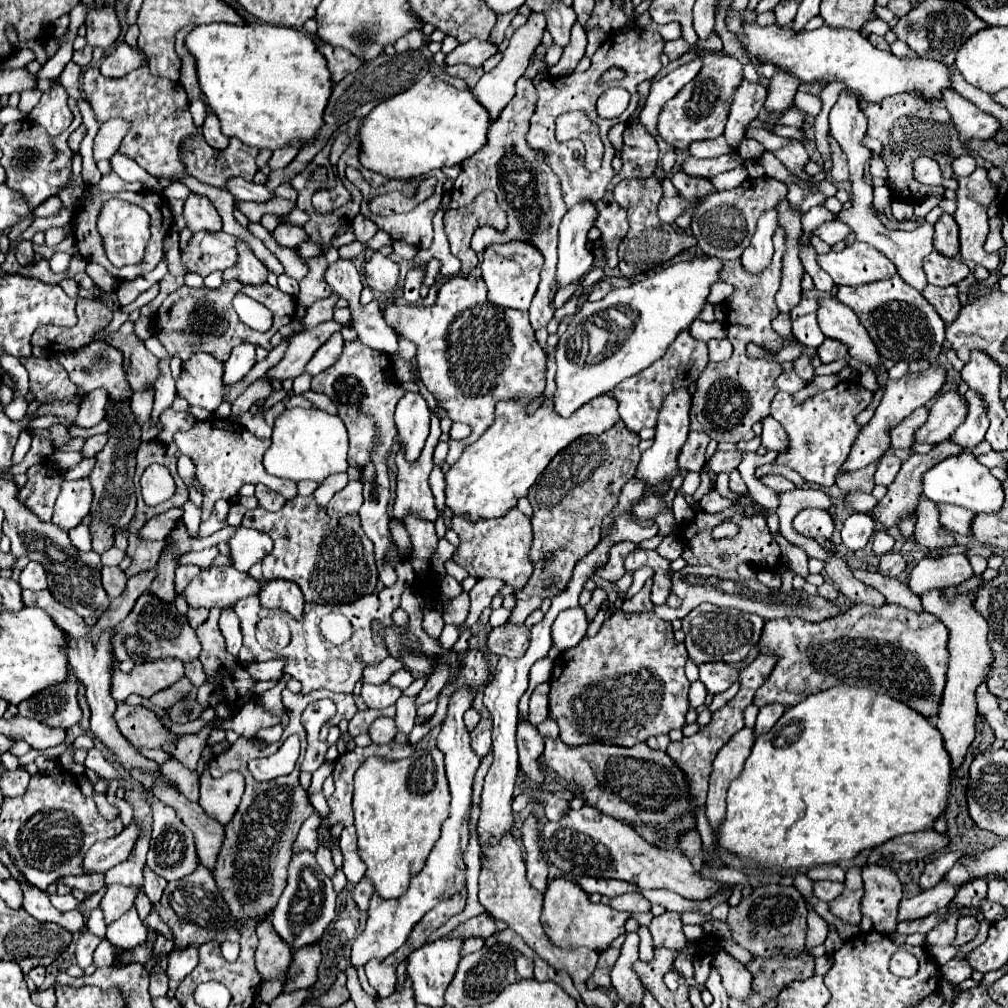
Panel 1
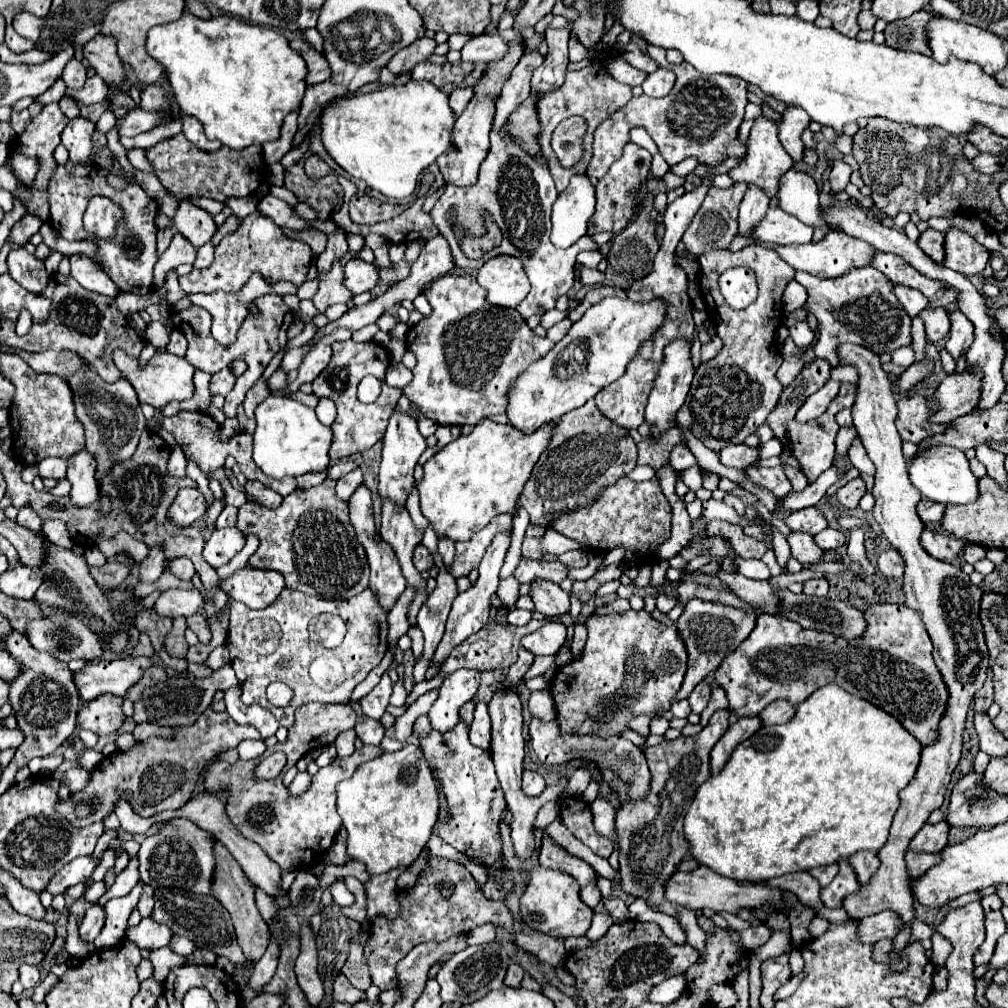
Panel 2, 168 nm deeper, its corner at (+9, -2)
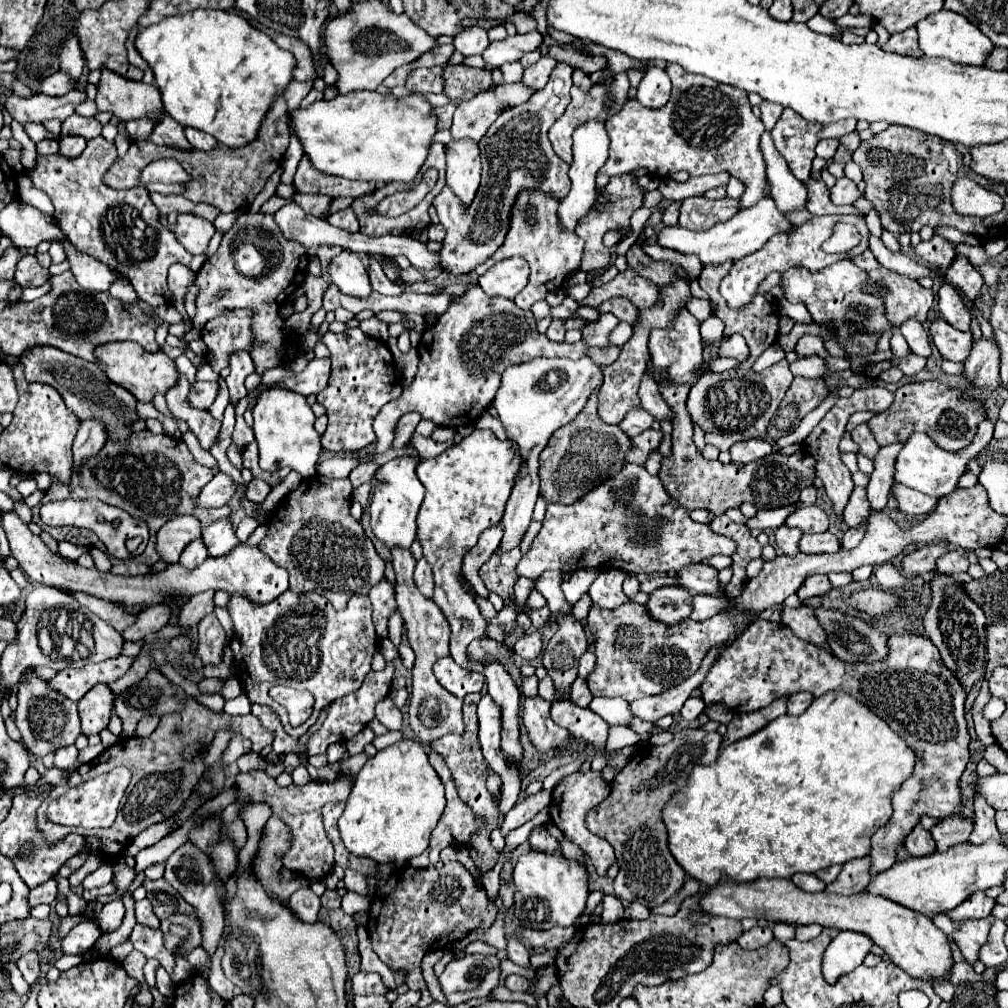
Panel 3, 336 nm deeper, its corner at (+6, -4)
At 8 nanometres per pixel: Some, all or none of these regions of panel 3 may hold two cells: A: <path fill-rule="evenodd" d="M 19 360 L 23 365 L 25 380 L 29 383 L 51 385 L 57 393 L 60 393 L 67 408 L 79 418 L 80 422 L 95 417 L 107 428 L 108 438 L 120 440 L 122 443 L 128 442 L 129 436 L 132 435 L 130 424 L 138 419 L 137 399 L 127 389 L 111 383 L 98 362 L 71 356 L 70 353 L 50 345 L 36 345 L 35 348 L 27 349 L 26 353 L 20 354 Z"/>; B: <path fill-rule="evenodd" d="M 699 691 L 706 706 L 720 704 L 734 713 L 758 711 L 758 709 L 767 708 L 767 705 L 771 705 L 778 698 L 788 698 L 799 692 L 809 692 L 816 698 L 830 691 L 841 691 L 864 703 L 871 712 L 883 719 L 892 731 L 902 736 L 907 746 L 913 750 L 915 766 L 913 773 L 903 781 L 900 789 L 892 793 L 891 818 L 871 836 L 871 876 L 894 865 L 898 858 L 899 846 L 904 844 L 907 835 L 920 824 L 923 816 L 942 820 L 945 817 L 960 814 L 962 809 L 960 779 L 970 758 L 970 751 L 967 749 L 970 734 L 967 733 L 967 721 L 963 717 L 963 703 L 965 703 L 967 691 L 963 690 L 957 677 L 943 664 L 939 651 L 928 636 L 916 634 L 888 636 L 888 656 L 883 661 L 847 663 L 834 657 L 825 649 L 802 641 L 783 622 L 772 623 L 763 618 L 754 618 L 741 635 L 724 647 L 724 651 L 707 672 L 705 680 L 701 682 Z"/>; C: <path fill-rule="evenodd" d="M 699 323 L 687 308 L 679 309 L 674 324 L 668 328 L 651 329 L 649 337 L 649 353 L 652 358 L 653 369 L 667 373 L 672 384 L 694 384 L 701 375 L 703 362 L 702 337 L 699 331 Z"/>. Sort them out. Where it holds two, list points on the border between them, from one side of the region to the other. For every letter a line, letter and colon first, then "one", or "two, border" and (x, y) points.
A: one
B: one
C: one

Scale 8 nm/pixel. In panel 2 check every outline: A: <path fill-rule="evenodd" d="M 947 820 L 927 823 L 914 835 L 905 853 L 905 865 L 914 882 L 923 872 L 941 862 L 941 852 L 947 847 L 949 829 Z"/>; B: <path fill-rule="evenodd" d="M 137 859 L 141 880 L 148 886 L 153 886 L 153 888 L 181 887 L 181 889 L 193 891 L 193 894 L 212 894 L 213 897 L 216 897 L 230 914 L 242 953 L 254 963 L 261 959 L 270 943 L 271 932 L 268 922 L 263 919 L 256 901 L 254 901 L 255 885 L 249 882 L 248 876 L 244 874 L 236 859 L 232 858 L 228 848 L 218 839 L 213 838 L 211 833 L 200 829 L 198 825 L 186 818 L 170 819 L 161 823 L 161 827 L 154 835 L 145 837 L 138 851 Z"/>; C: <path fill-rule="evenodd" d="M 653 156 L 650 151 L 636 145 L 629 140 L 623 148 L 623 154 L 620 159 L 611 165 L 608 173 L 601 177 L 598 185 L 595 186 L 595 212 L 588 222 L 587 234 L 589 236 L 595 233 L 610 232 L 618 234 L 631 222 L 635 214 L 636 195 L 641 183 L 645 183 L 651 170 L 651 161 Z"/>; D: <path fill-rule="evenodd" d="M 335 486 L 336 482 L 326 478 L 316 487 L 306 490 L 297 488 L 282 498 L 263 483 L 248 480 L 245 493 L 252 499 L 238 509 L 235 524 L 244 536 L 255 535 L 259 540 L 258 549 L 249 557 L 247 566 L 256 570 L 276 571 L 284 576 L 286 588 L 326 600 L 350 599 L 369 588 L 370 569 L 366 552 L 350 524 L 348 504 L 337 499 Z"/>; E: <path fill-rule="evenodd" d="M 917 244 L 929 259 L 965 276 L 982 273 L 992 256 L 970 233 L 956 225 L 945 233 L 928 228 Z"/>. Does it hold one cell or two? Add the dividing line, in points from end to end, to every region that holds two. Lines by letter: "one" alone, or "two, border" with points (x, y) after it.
A: two, border (908, 850), (924, 852), (940, 853)
B: two, border (213, 838), (214, 871), (210, 879), (211, 893)
C: one
D: two, border (283, 498), (275, 508), (268, 508), (252, 499)
E: two, border (945, 233), (944, 248), (943, 263)

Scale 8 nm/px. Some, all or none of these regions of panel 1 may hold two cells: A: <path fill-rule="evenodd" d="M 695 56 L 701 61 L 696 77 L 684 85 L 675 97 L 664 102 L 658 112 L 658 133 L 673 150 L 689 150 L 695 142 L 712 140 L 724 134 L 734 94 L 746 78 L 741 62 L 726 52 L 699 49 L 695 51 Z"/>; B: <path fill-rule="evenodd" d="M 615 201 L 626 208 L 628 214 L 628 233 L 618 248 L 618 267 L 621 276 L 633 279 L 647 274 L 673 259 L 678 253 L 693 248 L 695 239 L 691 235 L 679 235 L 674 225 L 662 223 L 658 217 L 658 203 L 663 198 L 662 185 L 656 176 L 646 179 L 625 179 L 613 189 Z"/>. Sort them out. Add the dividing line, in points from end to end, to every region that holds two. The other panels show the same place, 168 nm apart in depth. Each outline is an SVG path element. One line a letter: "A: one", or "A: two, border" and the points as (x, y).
A: one
B: one

